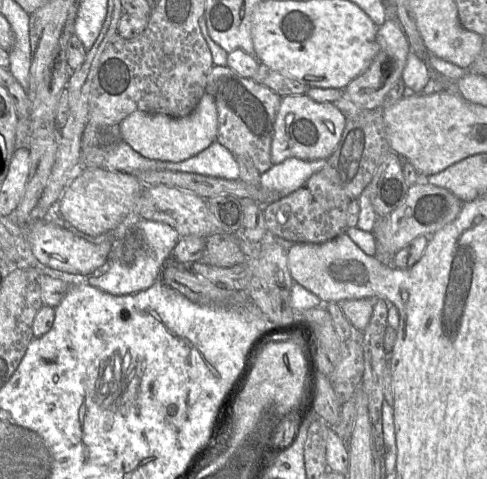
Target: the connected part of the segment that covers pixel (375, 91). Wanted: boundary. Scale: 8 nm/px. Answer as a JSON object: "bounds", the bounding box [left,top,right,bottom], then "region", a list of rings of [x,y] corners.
{"bounds":[343,16,410,110],"region":[[[389,16],[387,20],[378,27],[376,39],[379,45],[379,51],[371,65],[363,74],[352,80],[344,89],[343,97],[351,100],[364,110],[382,108],[384,97],[390,88],[402,78],[407,55],[410,52],[407,37],[394,16]]]}

